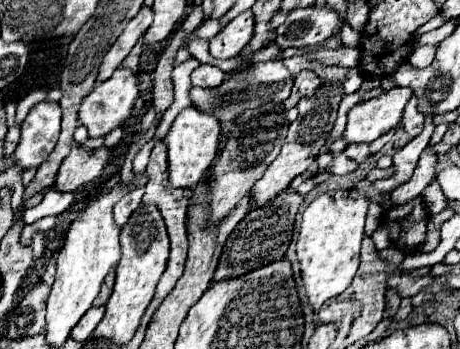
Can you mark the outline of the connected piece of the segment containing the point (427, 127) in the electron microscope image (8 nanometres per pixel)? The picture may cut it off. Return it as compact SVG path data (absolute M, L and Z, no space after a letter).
M427 115L425 117L425 125L423 125L423 131L419 137L415 137L411 143L407 143L405 147L401 147L395 155L393 155L393 163L395 163L395 175L389 177L389 179L383 179L383 181L375 181L373 187L377 193L383 193L383 191L393 191L395 187L399 187L401 183L405 183L411 175L413 175L413 169L417 165L417 159L421 155L421 151L429 145L429 139L435 131L435 121L433 121L433 115Z

